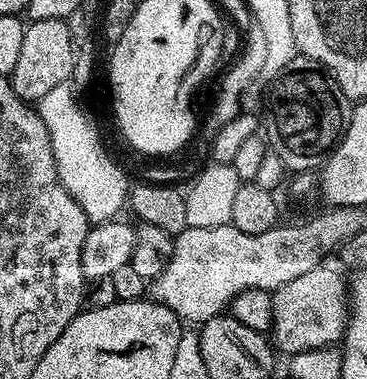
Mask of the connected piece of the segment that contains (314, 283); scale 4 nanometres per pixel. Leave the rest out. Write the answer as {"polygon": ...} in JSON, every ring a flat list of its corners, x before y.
{"polygon":[[329,264,311,268,311,272,303,272,303,276,291,280,289,284,283,284,272,291,272,295,271,342,280,353,282,350,286,356,294,356,309,349,336,347,344,339,345,323,349,320,350,312,347,282]]}

